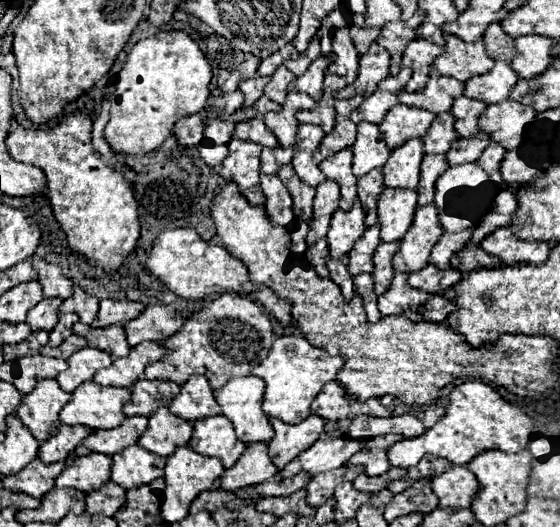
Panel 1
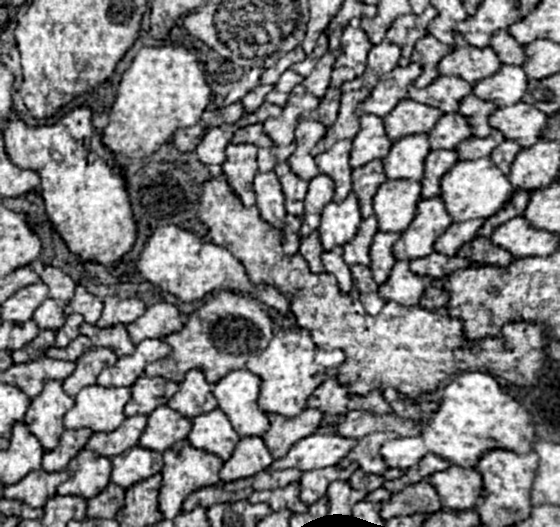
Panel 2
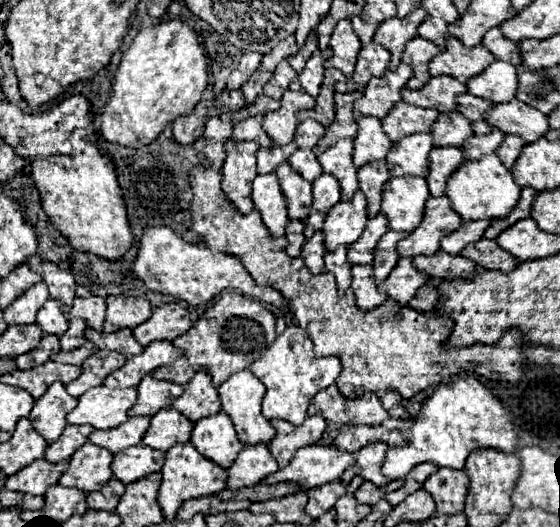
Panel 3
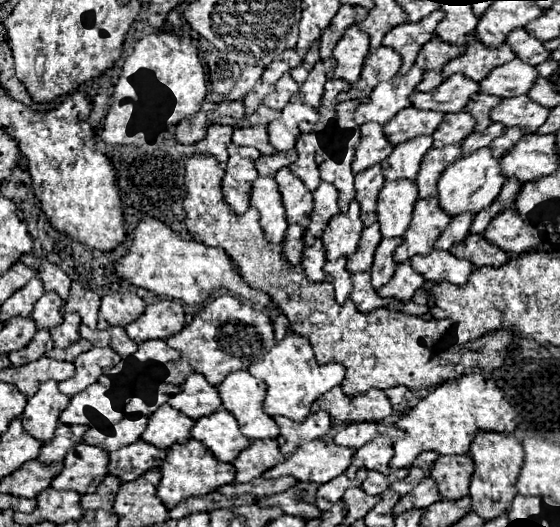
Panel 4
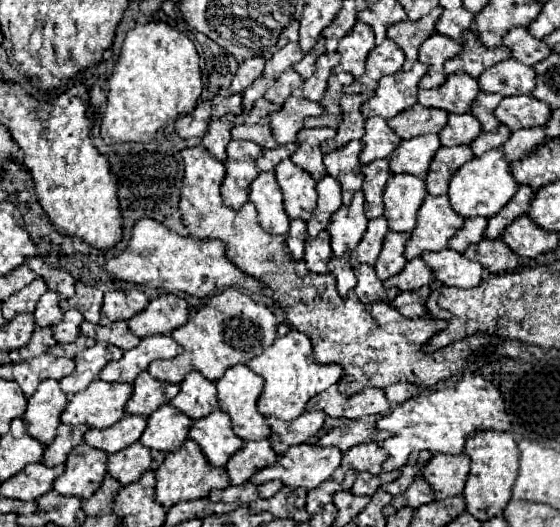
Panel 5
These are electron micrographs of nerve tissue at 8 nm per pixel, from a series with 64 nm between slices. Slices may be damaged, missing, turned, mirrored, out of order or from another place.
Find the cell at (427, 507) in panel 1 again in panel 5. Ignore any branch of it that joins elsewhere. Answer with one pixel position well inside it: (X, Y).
(420, 494)

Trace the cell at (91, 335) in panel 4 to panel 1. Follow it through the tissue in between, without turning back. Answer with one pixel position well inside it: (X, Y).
(113, 340)

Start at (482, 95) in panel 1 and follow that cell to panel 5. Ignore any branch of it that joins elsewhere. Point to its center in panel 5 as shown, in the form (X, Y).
(510, 79)

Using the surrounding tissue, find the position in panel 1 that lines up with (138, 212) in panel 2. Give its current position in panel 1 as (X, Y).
(140, 210)

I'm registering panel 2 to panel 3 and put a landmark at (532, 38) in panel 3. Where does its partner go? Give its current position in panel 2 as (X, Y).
(545, 40)

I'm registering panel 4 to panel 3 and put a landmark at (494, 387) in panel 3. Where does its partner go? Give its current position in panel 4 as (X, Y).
(500, 380)

